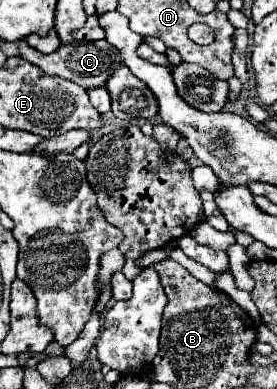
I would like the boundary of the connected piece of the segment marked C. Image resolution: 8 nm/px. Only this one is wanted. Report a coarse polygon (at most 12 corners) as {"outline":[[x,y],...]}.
{"outline":[[107,40],[61,44],[19,54],[51,76],[83,88],[105,86],[121,64]]}

